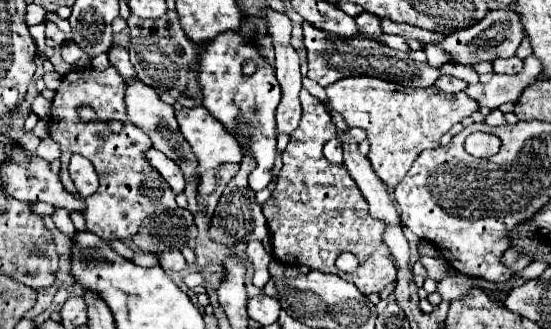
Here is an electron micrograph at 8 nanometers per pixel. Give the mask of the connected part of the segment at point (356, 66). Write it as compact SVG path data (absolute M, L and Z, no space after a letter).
M306 20L302 22L302 28L304 28L304 46L308 52L308 78L318 82L324 88L348 76L376 76L376 78L406 84L406 86L428 88L434 84L438 76L442 76L440 68L432 68L426 62L414 62L408 58L406 52L396 52L378 40L364 38L364 36L344 38L344 36L328 34L328 32L322 32L320 28L314 28Z

